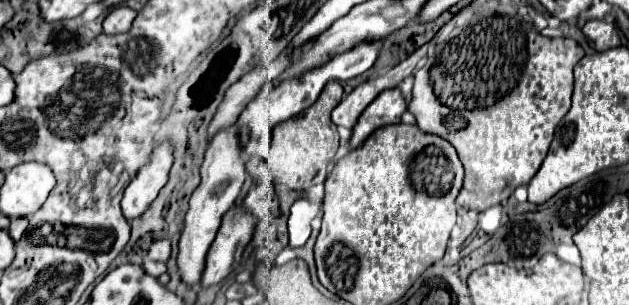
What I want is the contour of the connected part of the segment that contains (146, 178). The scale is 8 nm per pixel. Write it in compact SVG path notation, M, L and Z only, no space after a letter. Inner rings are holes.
M162 143L154 149L152 161L148 161L138 175L130 181L124 191L122 211L128 221L138 219L158 197L160 189L166 185L168 169L172 165L172 147L170 143Z

